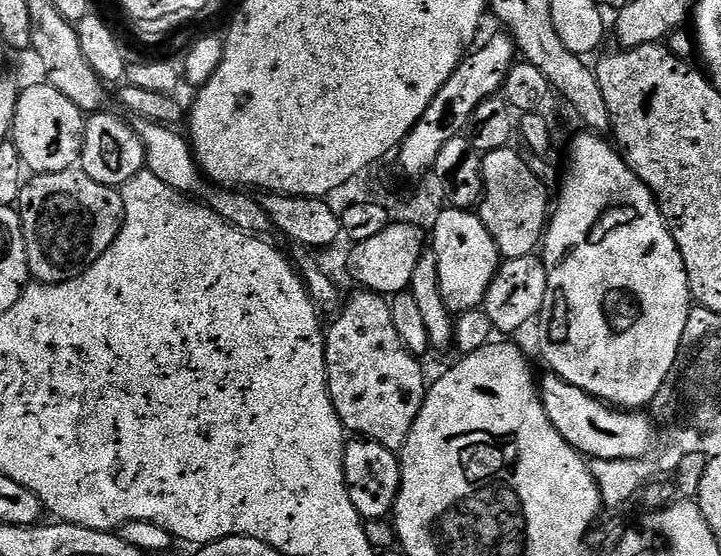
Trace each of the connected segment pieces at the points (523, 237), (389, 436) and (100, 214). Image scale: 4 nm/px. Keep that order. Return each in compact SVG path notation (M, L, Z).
M509 146L485 152L480 162L484 188L478 215L504 260L533 255L541 247L546 231L546 214L528 188L529 177L524 176L524 162L514 149Z
M356 290L352 297L347 297L340 311L335 313L332 329L329 327L324 341L326 374L328 375L328 393L334 410L345 429L353 437L373 440L386 446L391 452L399 453L406 438L422 410L426 380L424 368L419 359L411 356L394 330L394 318L390 318L390 303L378 292Z
M79 167L33 175L21 187L18 211L28 274L41 284L61 284L83 274L85 268L106 254L124 220L124 203L119 191L94 182Z

